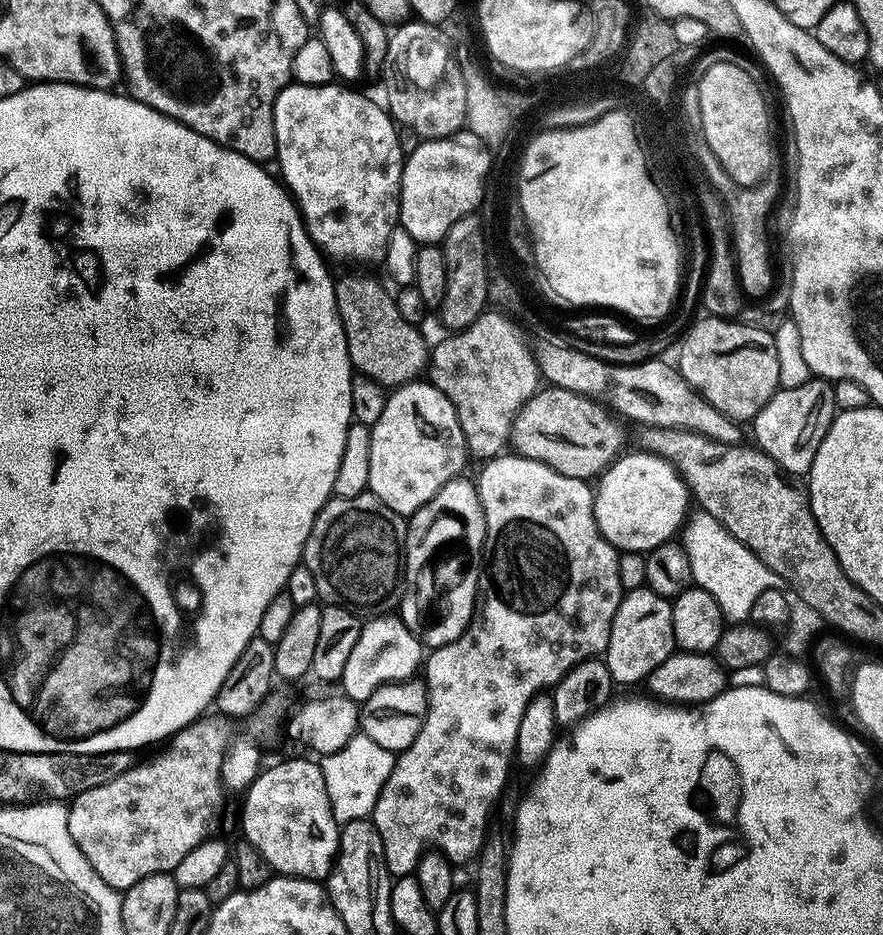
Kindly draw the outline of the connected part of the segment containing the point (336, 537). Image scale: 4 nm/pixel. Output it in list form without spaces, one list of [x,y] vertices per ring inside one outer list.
[[[370,491],[358,494],[354,498],[332,496],[322,506],[314,518],[314,526],[306,538],[302,563],[314,574],[314,583],[318,585],[318,597],[325,605],[333,604],[356,613],[361,618],[383,616],[391,613],[399,605],[402,595],[402,561],[406,556],[404,538],[406,520],[386,502],[382,502]]]

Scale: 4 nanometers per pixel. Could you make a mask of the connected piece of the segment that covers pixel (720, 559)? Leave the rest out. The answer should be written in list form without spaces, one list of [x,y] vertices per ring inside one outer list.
[[[703,510],[697,513],[696,521],[694,516],[683,533],[685,536],[682,536],[684,549],[692,563],[695,587],[706,590],[706,594],[710,594],[714,602],[718,602],[725,621],[747,621],[750,610],[754,610],[756,599],[771,588],[783,589],[784,580],[778,574],[774,574],[770,566],[762,563],[745,544],[738,542],[738,538],[727,532],[712,515]]]

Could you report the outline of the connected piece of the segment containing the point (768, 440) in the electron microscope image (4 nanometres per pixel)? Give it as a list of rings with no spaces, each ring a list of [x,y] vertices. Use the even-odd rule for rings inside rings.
[[[809,378],[793,388],[781,386],[772,395],[770,402],[766,402],[766,406],[762,406],[760,413],[750,422],[750,428],[756,435],[755,447],[765,452],[785,473],[793,477],[803,477],[812,468],[814,454],[818,454],[818,446],[822,446],[822,438],[826,438],[826,430],[830,430],[832,418],[837,411],[832,402],[832,391],[823,379]]]

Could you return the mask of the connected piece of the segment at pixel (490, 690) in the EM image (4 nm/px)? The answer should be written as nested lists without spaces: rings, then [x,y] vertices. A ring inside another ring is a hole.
[[[519,454],[508,455],[492,457],[483,465],[484,469],[481,470],[480,477],[475,477],[474,480],[486,522],[482,571],[478,585],[478,607],[472,621],[468,624],[468,629],[461,636],[454,638],[454,642],[441,648],[431,649],[427,653],[422,664],[422,680],[427,689],[427,712],[423,716],[421,729],[418,730],[413,744],[396,756],[394,770],[390,770],[390,778],[386,778],[386,786],[382,786],[382,794],[378,794],[378,802],[370,817],[372,825],[376,827],[382,838],[382,850],[388,871],[396,878],[415,873],[417,862],[429,850],[435,850],[456,866],[466,863],[467,860],[475,861],[479,857],[490,835],[488,819],[491,818],[492,811],[495,810],[496,803],[504,792],[504,783],[508,780],[508,767],[513,767],[514,764],[518,726],[522,723],[526,708],[537,696],[555,689],[556,684],[572,668],[583,664],[585,660],[603,657],[610,642],[610,626],[614,622],[614,614],[625,593],[618,578],[620,552],[601,534],[600,526],[596,521],[596,497],[593,485],[586,480],[558,474],[558,470],[537,460]]]

